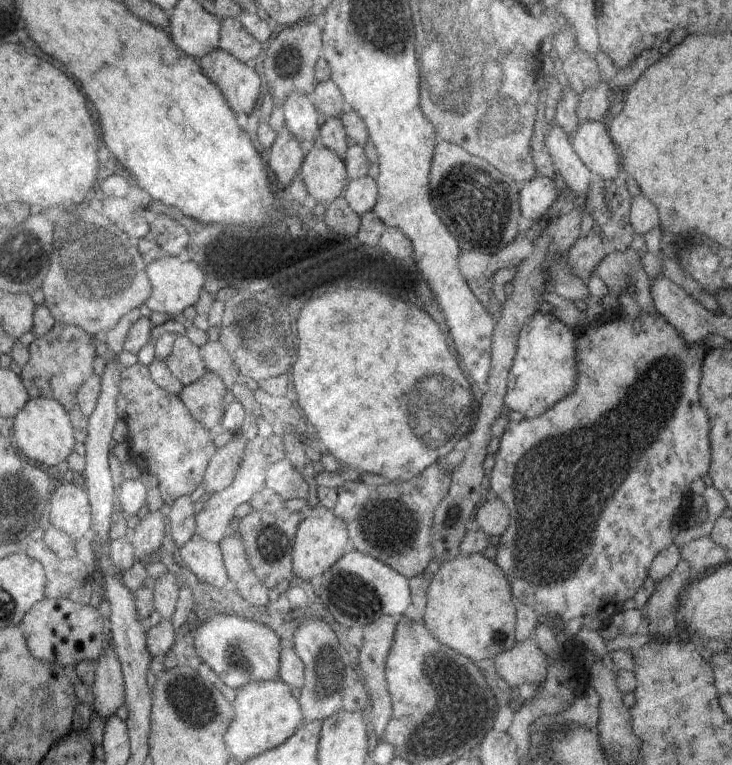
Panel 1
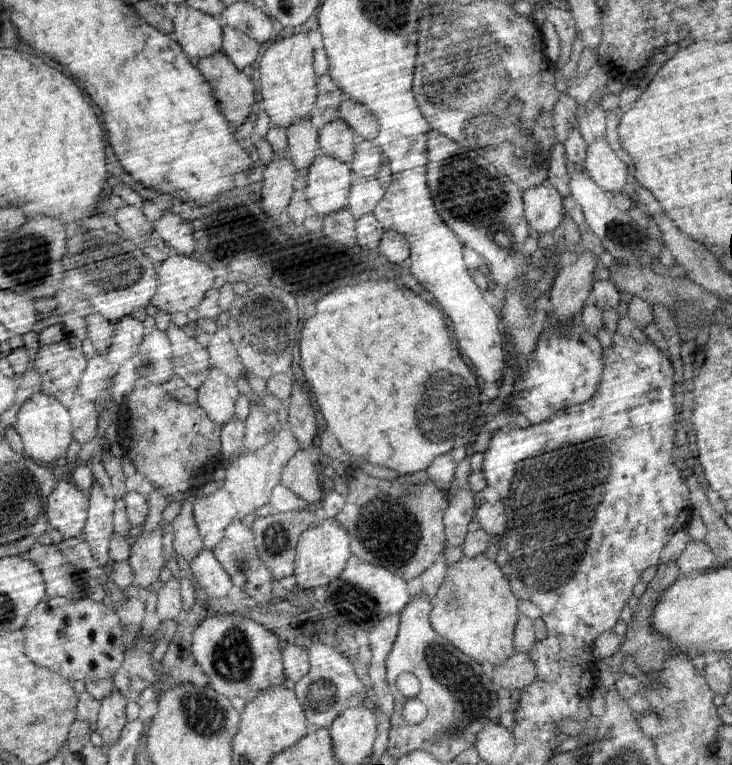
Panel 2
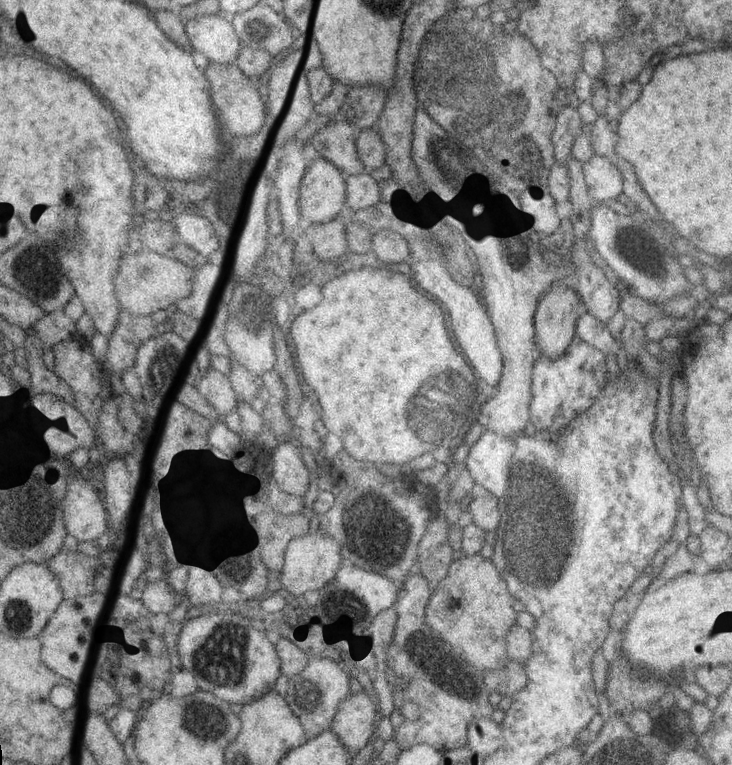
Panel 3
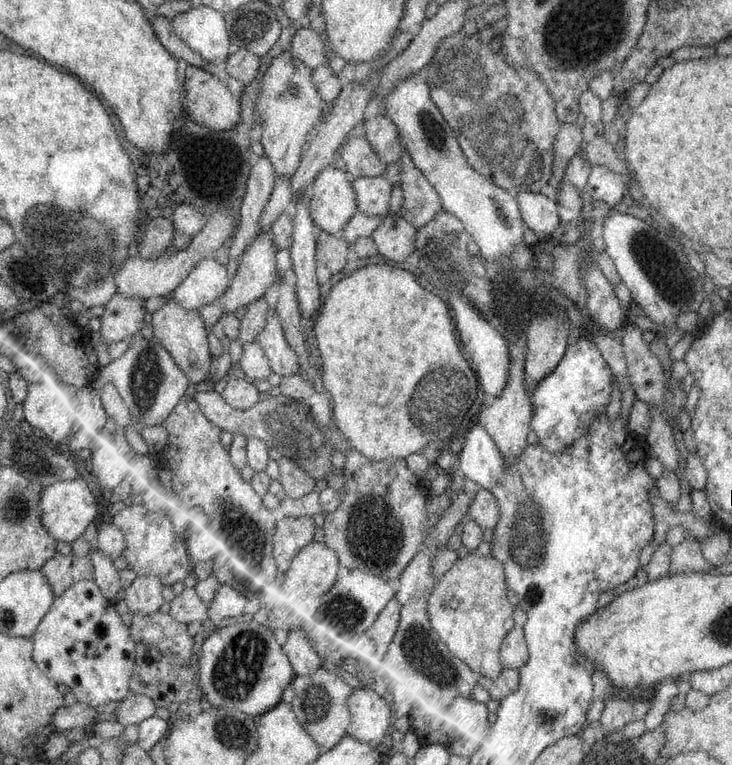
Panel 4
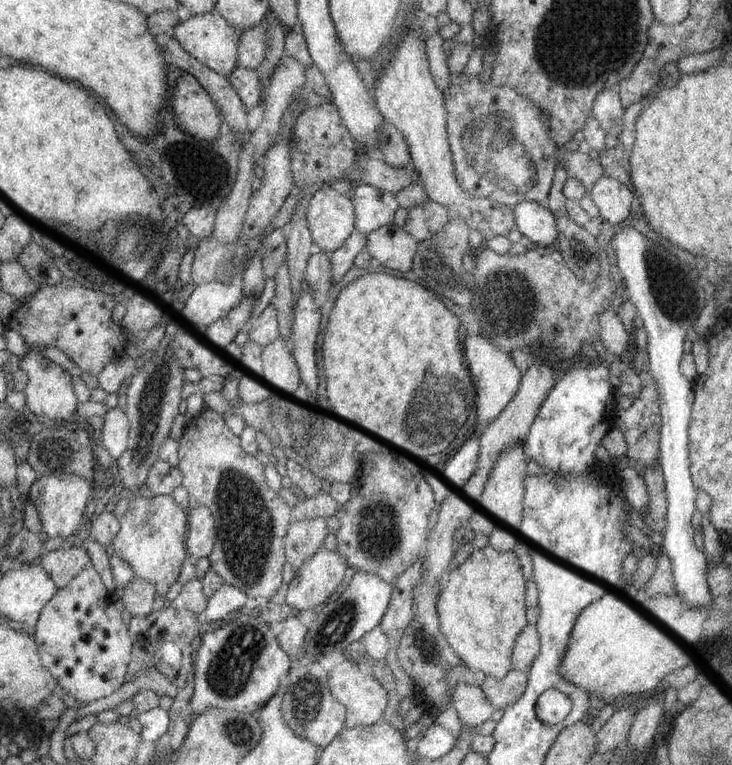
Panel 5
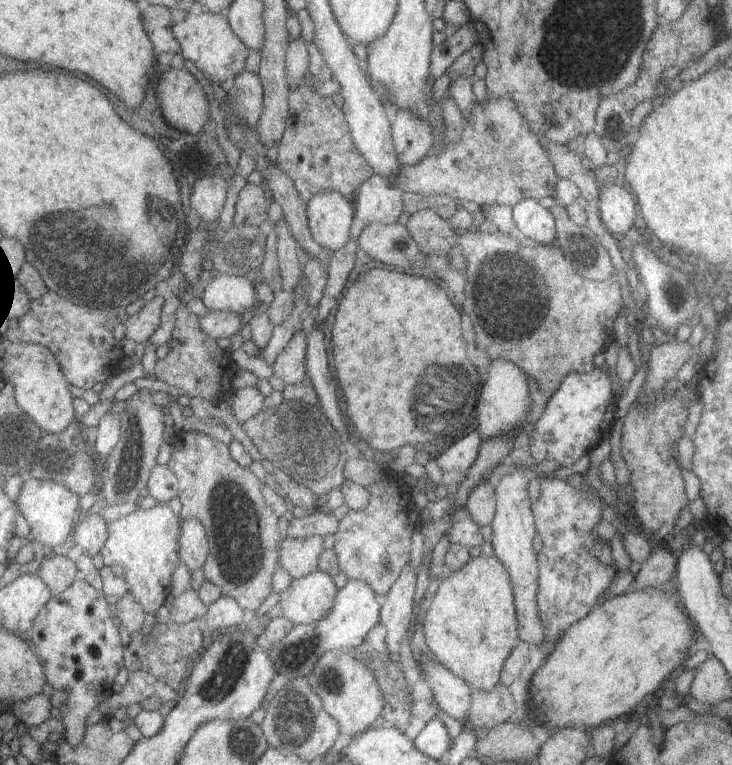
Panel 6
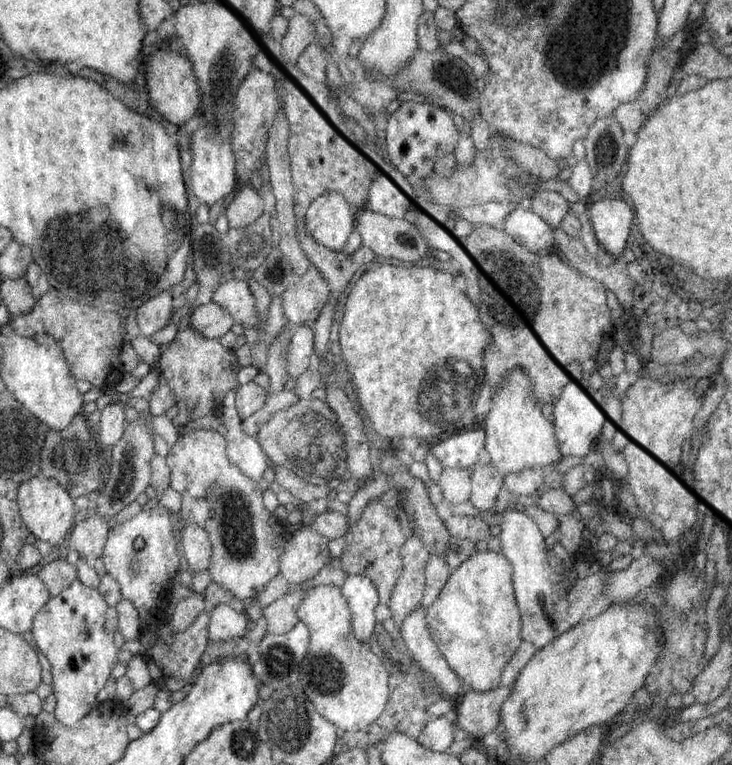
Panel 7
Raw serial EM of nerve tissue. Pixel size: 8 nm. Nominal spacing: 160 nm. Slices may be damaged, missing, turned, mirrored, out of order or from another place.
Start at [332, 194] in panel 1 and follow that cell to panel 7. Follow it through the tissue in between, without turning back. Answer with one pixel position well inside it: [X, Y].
[329, 220]

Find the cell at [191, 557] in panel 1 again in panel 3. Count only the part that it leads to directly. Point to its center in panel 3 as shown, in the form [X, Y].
[203, 588]

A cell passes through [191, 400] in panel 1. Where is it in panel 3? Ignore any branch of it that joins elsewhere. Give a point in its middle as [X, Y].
[216, 386]

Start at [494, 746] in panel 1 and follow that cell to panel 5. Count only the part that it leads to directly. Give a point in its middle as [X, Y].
[471, 705]

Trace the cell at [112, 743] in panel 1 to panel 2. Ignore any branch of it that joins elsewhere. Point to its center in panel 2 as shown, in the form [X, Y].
[121, 755]

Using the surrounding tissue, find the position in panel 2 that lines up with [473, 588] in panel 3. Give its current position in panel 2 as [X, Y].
[478, 589]

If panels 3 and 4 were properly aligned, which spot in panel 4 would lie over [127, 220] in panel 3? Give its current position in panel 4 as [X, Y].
[111, 213]

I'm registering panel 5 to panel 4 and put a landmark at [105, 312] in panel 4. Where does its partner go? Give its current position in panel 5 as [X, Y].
[121, 300]

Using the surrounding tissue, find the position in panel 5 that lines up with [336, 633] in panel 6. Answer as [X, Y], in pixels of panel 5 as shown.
[340, 627]

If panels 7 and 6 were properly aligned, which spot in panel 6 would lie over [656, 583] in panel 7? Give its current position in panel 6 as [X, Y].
[650, 589]

